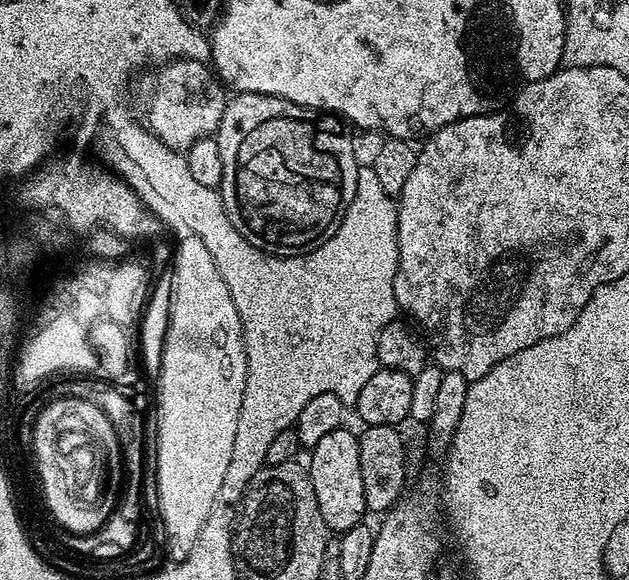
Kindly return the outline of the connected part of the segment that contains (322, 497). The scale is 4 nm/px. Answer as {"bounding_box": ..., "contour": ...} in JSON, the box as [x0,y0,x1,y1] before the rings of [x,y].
{"bounding_box":[306,426,368,534],"contour":[[[341,426],[330,430],[330,434],[324,435],[317,444],[310,450],[312,456],[306,460],[308,477],[314,486],[314,498],[318,498],[318,510],[326,522],[329,533],[342,534],[350,530],[355,524],[365,519],[368,507],[366,506],[366,494],[362,494],[362,470],[358,466],[358,442],[359,435],[351,432],[348,426]]]}

